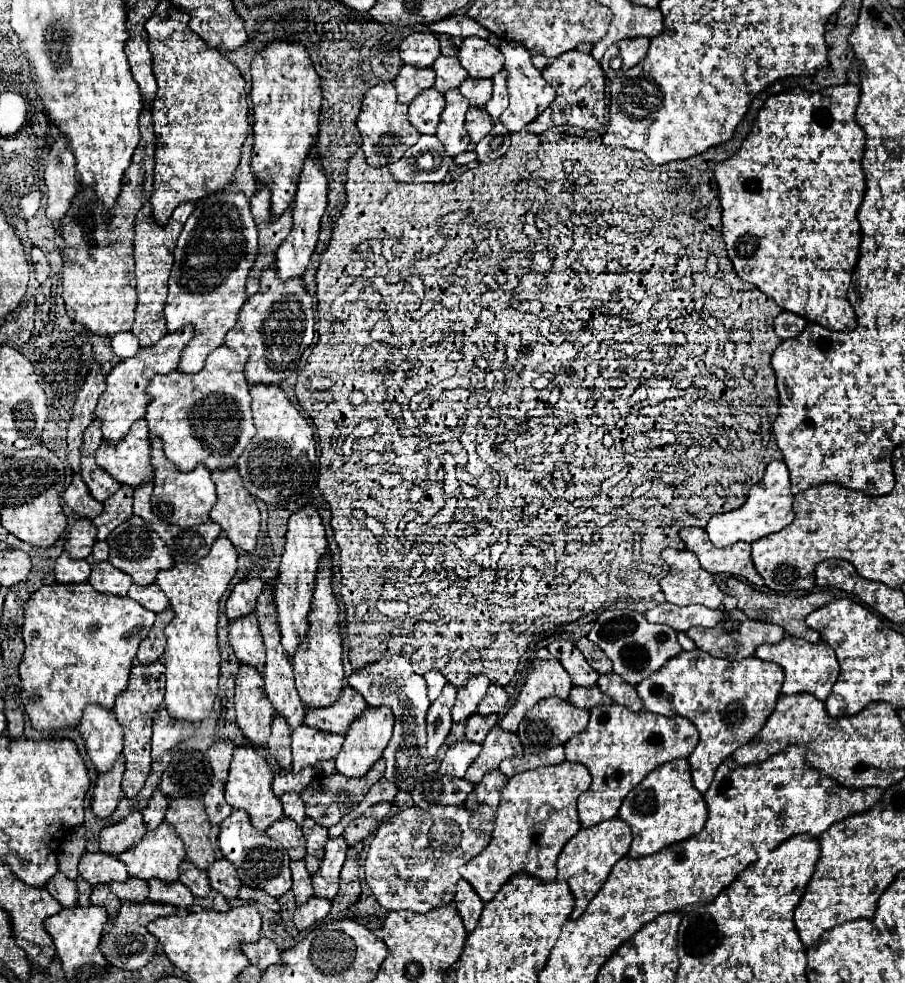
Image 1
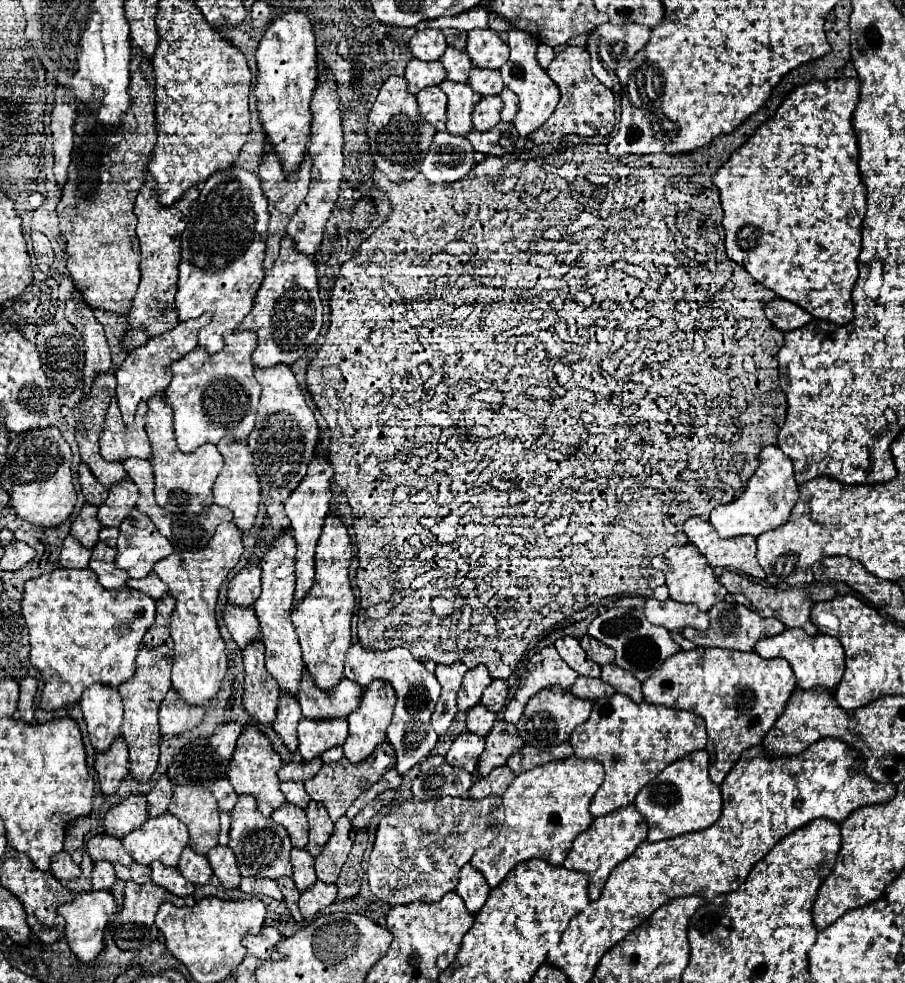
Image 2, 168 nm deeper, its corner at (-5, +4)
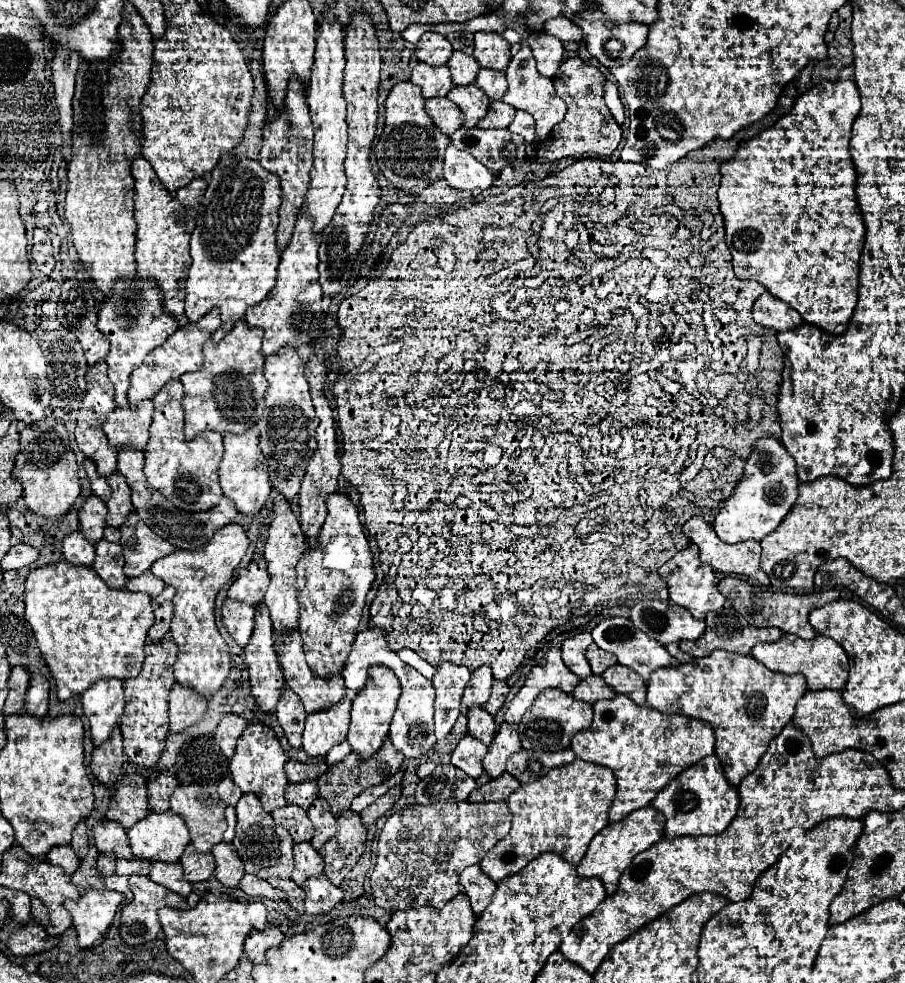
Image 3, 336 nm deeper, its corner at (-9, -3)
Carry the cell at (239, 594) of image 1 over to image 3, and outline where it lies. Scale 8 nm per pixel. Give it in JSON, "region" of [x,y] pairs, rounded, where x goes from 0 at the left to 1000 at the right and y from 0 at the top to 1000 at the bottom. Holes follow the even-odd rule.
{"region":[[[292,569],[278,571],[274,577],[265,579],[263,589],[252,599],[252,607],[259,611],[267,611],[267,613],[283,617],[290,613],[294,599],[296,599],[294,571]]]}

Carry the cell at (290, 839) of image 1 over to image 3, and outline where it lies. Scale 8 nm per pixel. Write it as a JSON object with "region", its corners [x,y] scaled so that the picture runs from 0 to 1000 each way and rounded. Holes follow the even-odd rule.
{"region":[[[316,819],[309,821],[301,827],[301,831],[307,835],[307,839],[312,839],[314,843],[320,845],[325,858],[334,858],[334,856],[343,856],[347,851],[347,841],[338,829],[338,825],[329,819]]]}

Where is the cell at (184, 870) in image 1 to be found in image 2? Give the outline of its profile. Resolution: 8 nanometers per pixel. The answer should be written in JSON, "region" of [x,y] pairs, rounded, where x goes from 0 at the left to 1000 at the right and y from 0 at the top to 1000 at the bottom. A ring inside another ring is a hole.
{"region":[[[210,861],[203,863],[197,883],[201,891],[212,899],[230,899],[234,893],[234,881],[230,879],[230,873],[217,869]]]}

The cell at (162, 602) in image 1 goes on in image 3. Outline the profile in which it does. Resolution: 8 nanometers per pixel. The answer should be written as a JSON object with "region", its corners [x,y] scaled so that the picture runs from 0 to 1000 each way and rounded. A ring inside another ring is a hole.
{"region":[[[161,581],[161,583],[155,585],[155,587],[146,587],[146,589],[141,589],[141,593],[139,593],[139,599],[141,599],[141,601],[164,603],[166,607],[177,605],[177,603],[181,601],[181,597],[183,597],[183,595],[181,595],[172,585],[168,585],[168,581]]]}

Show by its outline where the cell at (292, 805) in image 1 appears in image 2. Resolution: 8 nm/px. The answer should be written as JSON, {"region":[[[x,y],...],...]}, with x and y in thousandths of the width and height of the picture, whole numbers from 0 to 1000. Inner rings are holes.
{"region":[[[312,796],[309,802],[312,802],[312,806],[314,806],[314,810],[316,810],[318,816],[323,816],[323,818],[327,818],[331,822],[340,820],[343,812],[340,812],[334,796]]]}

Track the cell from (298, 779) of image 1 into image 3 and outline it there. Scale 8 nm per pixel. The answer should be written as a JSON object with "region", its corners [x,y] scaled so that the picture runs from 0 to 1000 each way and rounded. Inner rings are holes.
{"region":[[[318,774],[316,776],[316,790],[320,797],[334,797],[334,795],[345,795],[358,788],[362,782],[360,776],[331,776],[331,774]]]}

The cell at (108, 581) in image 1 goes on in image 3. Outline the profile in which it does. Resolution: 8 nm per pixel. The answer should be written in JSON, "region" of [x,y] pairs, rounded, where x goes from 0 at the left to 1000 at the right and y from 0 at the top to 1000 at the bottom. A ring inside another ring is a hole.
{"region":[[[113,548],[106,554],[106,569],[104,569],[102,579],[115,589],[115,593],[122,599],[137,599],[141,593],[141,587],[137,585],[135,577],[137,577],[135,556]]]}

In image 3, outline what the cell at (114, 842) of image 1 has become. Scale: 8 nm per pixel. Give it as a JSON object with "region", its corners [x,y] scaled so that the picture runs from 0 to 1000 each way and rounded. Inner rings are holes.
{"region":[[[139,786],[128,803],[122,821],[119,835],[133,837],[139,845],[164,829],[164,811],[161,811],[161,792],[152,786]]]}

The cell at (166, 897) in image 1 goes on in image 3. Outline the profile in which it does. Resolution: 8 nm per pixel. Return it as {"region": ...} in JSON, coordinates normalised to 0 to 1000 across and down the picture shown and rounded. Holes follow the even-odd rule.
{"region":[[[170,876],[168,878],[168,886],[166,886],[166,894],[170,898],[181,900],[183,904],[201,910],[201,913],[208,913],[212,908],[212,900],[203,894],[199,878],[177,878],[177,876]]]}

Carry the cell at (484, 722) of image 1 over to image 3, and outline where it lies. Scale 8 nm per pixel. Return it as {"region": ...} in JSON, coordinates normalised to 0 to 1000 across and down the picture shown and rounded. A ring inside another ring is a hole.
{"region":[[[522,719],[517,721],[517,746],[526,752],[530,752],[535,758],[541,758],[548,746],[548,736],[546,729],[535,723],[533,719]]]}

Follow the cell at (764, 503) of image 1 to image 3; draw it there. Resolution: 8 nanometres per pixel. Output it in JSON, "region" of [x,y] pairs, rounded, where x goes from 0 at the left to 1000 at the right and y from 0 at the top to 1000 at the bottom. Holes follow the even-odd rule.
{"region":[[[842,447],[835,451],[829,467],[822,475],[822,485],[815,491],[813,499],[800,510],[798,518],[789,528],[791,544],[800,552],[815,552],[827,548],[844,548],[860,538],[864,528],[873,522],[882,508],[882,485],[877,467],[871,463],[866,453],[857,447]]]}

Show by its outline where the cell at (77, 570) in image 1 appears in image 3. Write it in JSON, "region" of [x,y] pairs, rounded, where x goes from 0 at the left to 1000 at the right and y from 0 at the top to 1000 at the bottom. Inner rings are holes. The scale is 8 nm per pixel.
{"region":[[[88,540],[84,542],[77,542],[71,552],[71,569],[80,575],[93,575],[93,577],[99,577],[104,573],[104,554],[99,554],[91,544]]]}

